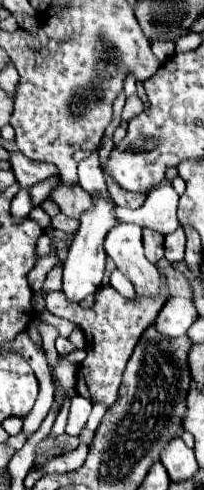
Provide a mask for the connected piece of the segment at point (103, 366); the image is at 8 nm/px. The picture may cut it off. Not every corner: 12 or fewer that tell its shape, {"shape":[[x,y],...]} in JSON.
{"shape":[[112,286],[90,310],[51,292],[51,313],[85,338],[76,394],[110,408],[138,338],[164,298]]}

